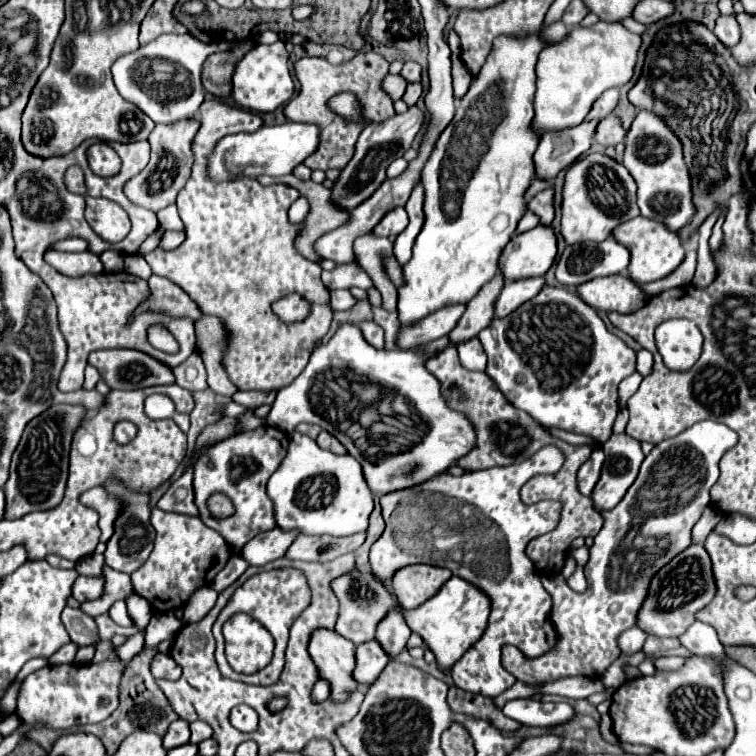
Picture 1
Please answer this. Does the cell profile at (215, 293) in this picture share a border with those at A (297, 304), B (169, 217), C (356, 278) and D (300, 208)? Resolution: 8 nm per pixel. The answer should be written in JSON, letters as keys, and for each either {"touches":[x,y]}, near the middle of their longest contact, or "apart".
{"A":{"touches":[289,295]},"B":{"touches":[179,216]},"C":{"touches":[322,282]},"D":{"touches":[288,210]}}

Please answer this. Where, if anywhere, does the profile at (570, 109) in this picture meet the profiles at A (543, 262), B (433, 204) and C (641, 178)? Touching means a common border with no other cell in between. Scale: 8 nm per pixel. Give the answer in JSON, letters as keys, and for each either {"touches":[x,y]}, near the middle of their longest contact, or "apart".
{"A":"apart","B":{"touches":[535,90]},"C":"apart"}

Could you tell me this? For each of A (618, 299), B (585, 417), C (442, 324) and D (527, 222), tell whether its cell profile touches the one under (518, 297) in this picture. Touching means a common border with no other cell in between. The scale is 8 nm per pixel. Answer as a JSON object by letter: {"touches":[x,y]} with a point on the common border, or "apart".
{"A":"apart","B":{"touches":[522,304]},"C":"apart","D":"apart"}

